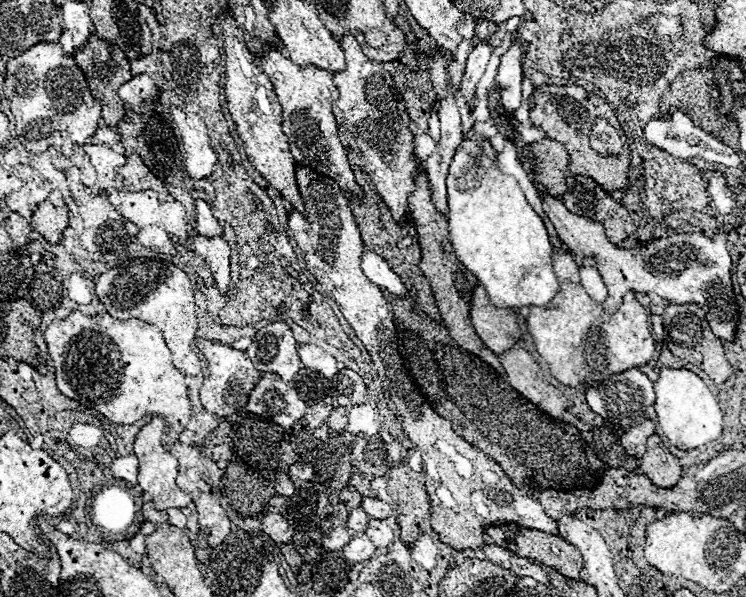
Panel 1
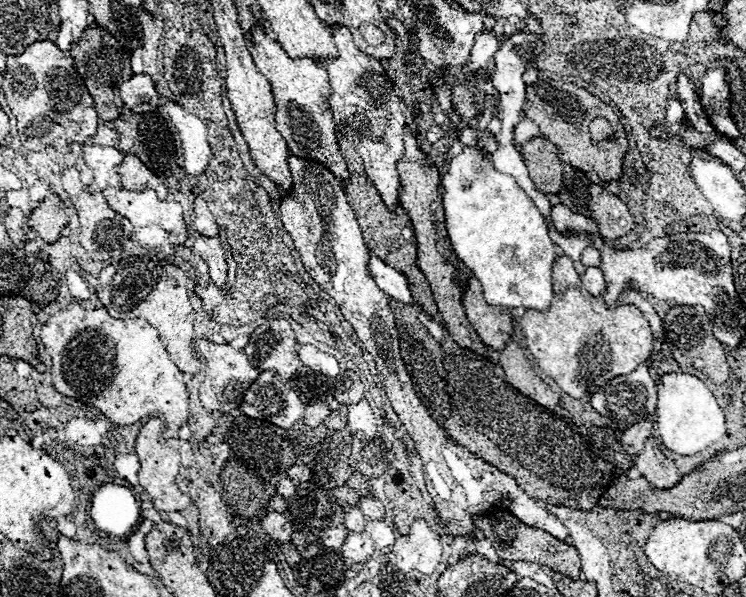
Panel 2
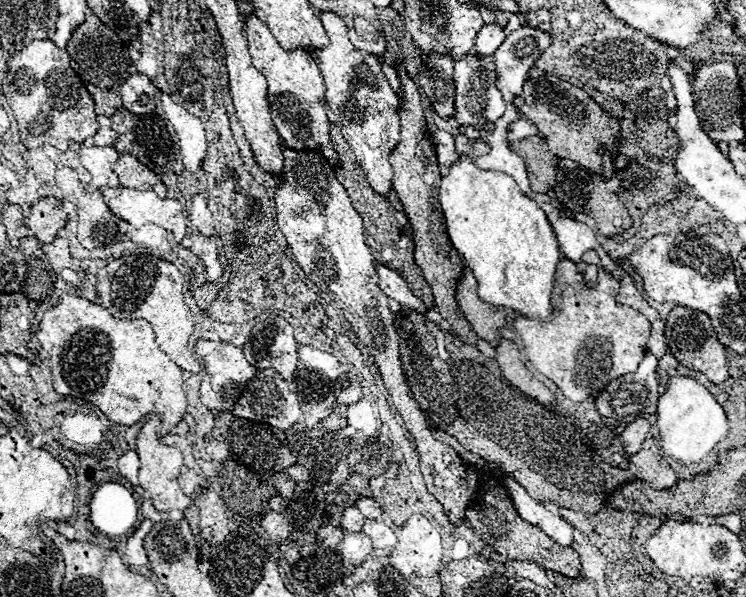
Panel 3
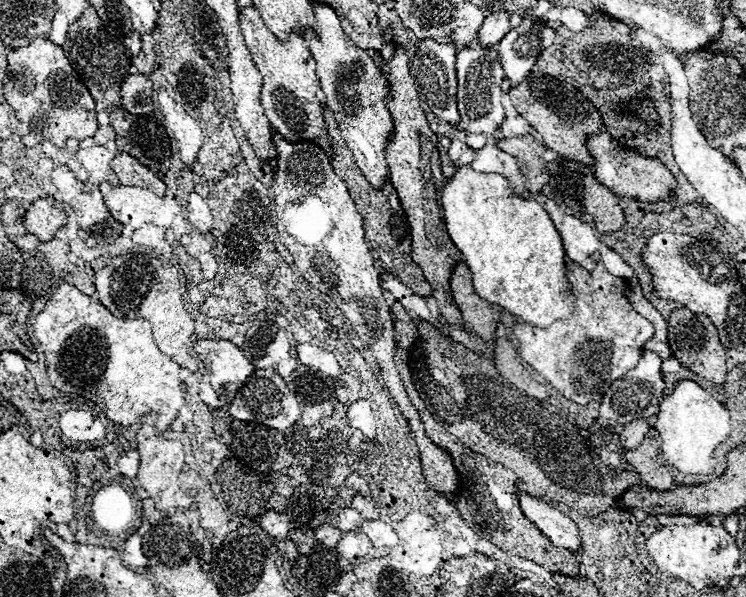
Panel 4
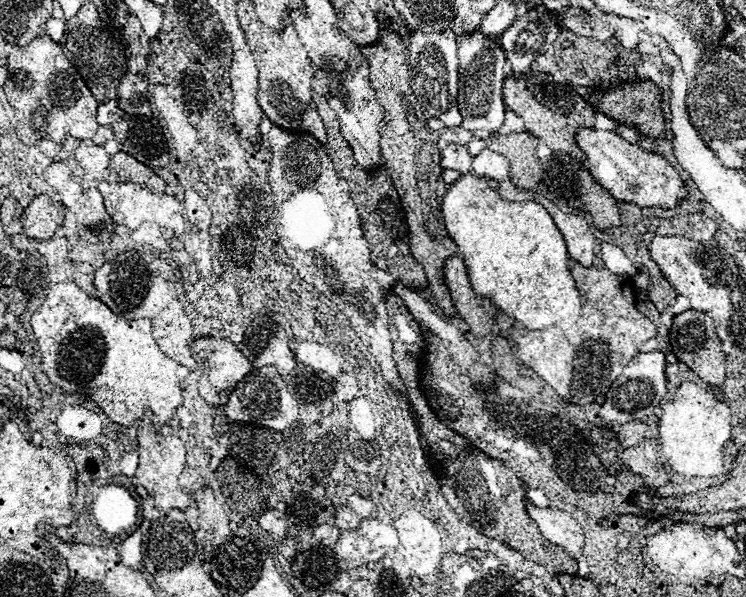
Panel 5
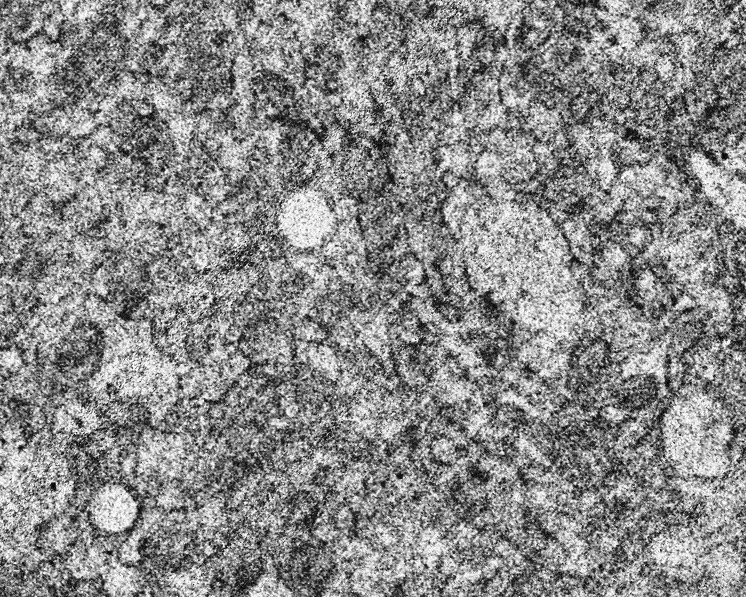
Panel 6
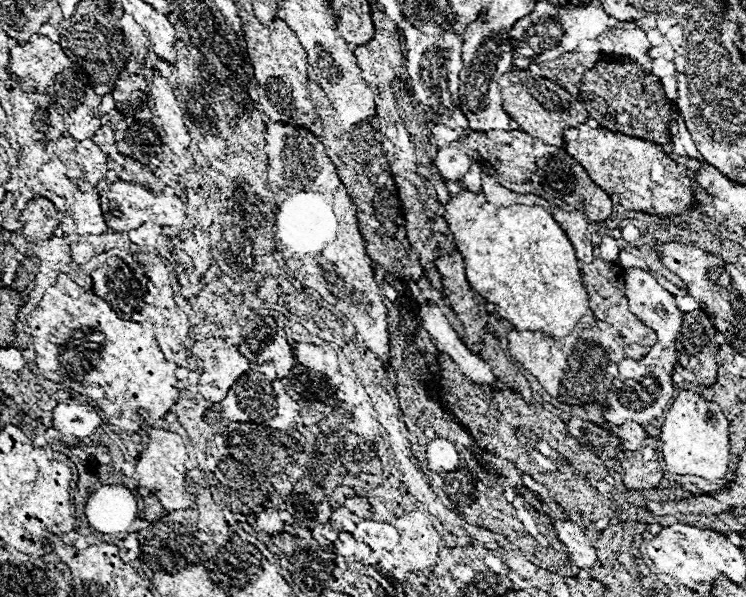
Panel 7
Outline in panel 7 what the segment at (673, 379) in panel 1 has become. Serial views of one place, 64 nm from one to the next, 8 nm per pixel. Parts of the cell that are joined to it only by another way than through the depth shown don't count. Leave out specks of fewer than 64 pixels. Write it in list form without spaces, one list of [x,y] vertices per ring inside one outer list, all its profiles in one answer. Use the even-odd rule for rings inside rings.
[[[680,390],[680,394],[674,398],[674,404],[664,412],[660,440],[662,440],[662,452],[668,472],[682,476],[694,474],[710,482],[720,482],[730,470],[728,420],[724,418],[716,402],[702,398],[694,390]]]

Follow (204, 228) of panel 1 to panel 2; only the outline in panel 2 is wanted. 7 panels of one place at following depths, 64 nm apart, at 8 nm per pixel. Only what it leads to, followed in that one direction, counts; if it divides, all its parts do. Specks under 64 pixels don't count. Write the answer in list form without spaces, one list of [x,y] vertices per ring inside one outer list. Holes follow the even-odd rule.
[[[200,196],[194,198],[194,230],[200,234],[218,234],[220,228],[214,220],[214,216],[210,214],[206,200],[202,200]]]

